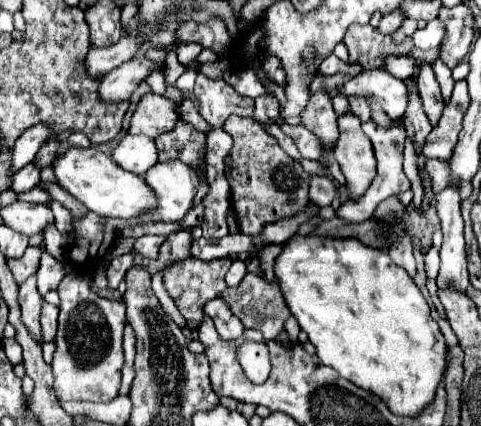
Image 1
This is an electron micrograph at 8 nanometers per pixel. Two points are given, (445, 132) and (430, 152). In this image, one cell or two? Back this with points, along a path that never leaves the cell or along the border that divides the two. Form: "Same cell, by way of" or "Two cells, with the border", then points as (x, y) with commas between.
Same cell, by way of (443, 145)

